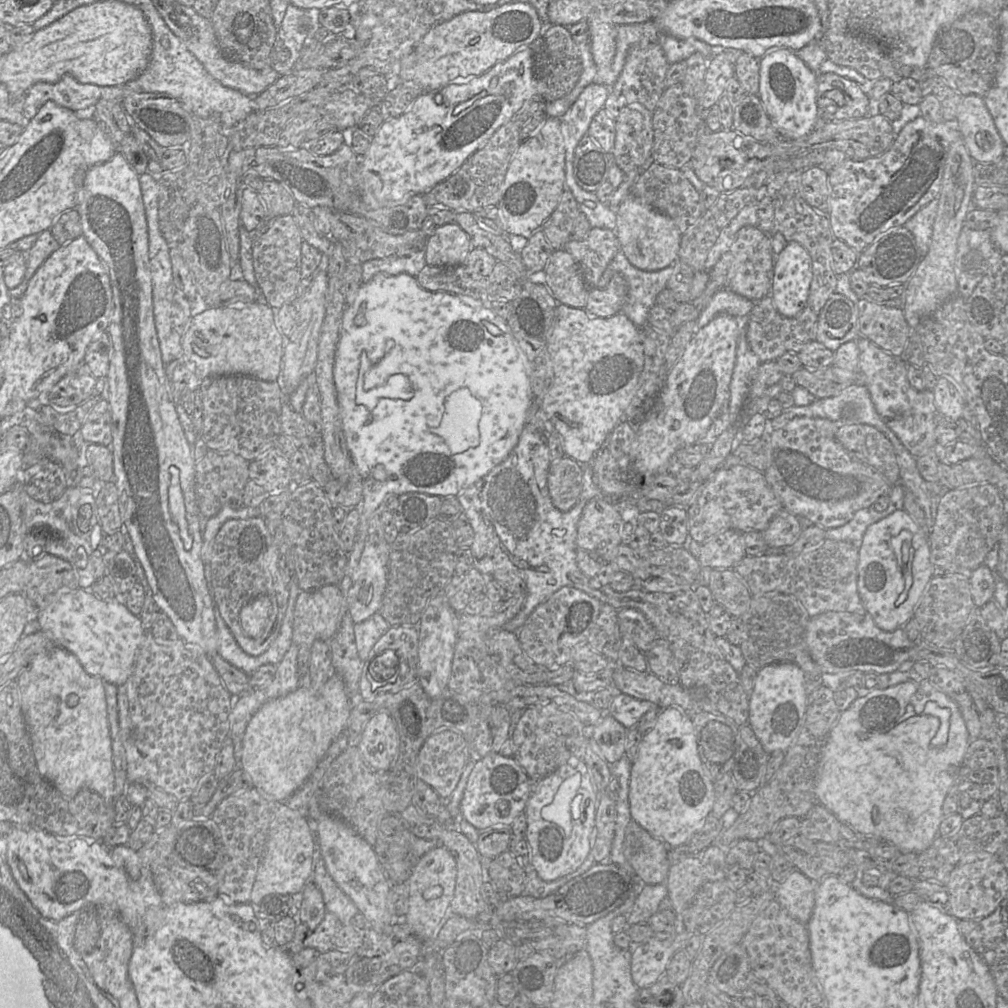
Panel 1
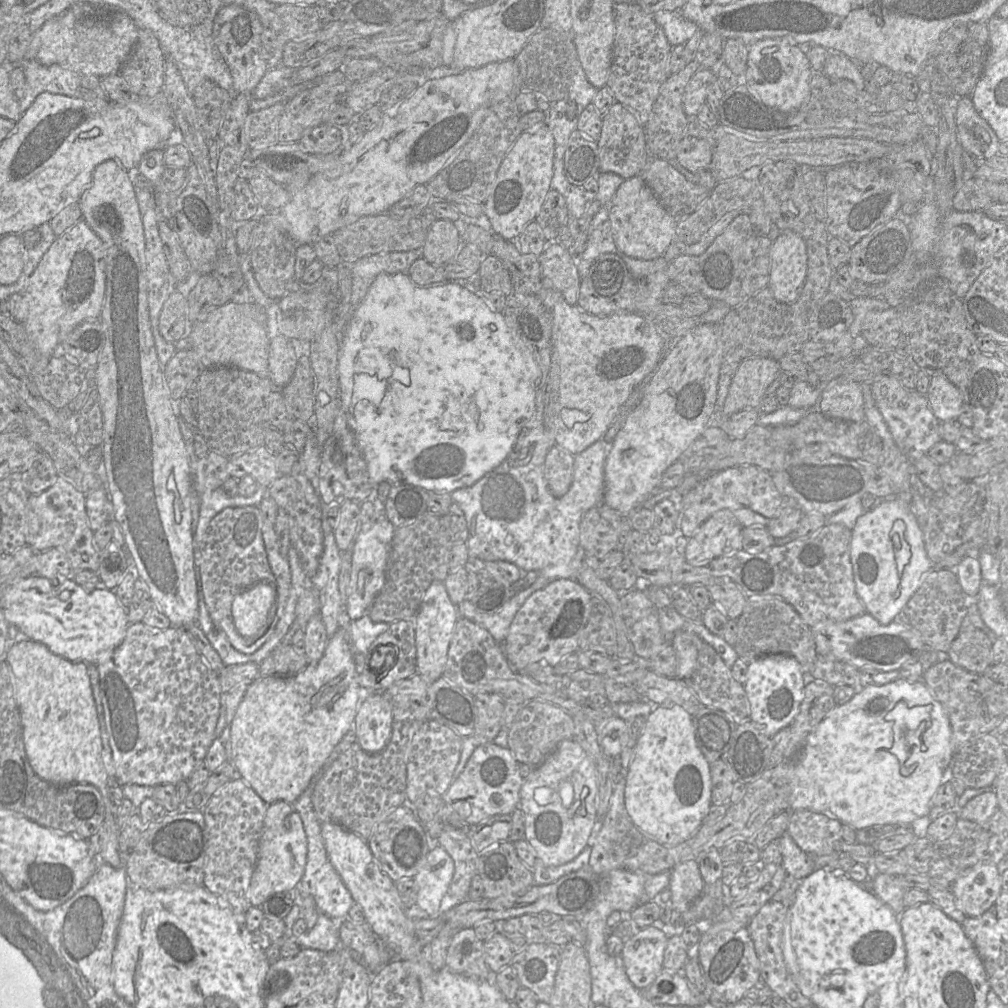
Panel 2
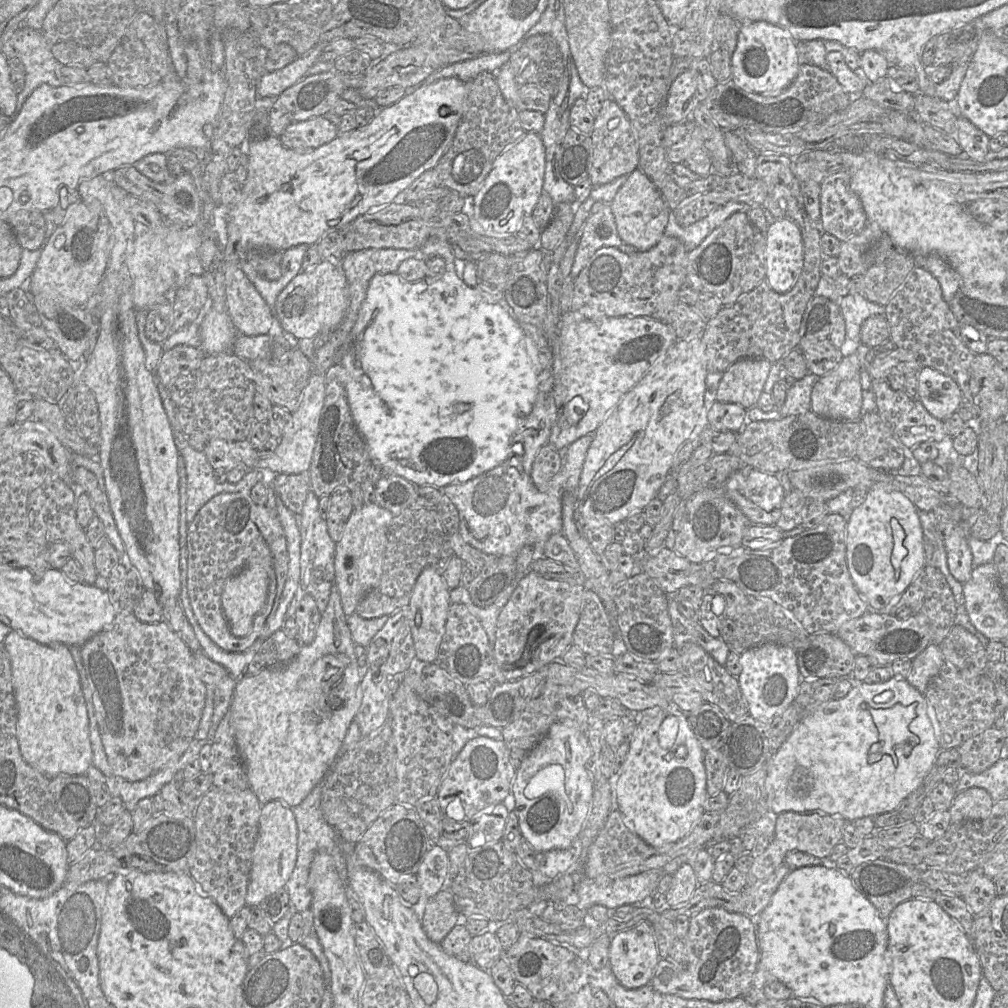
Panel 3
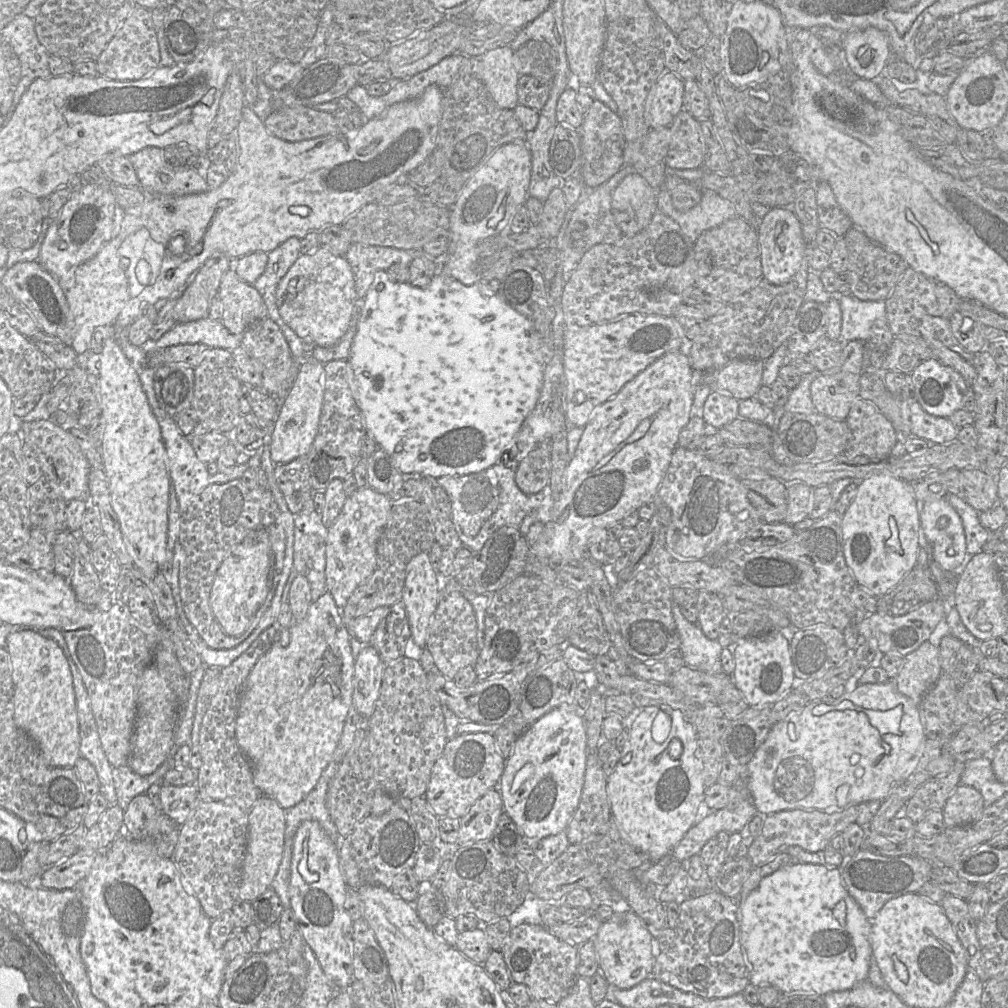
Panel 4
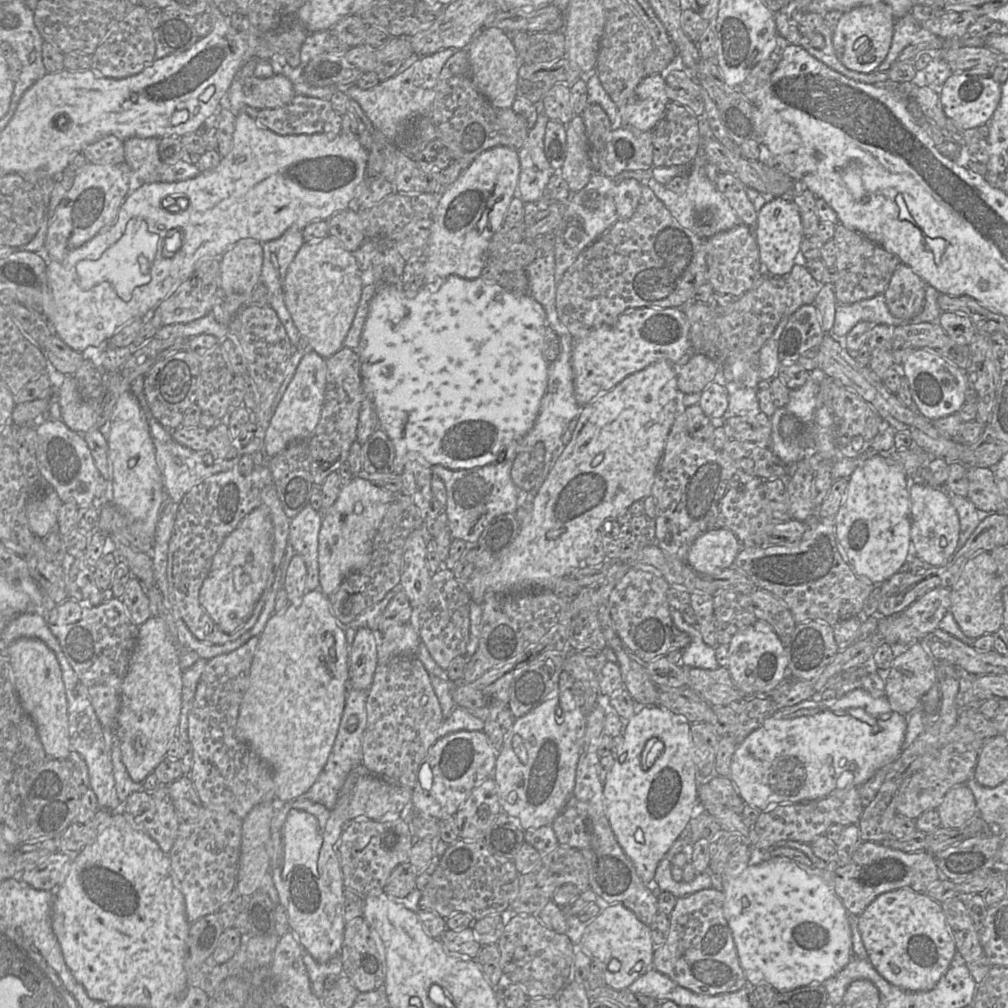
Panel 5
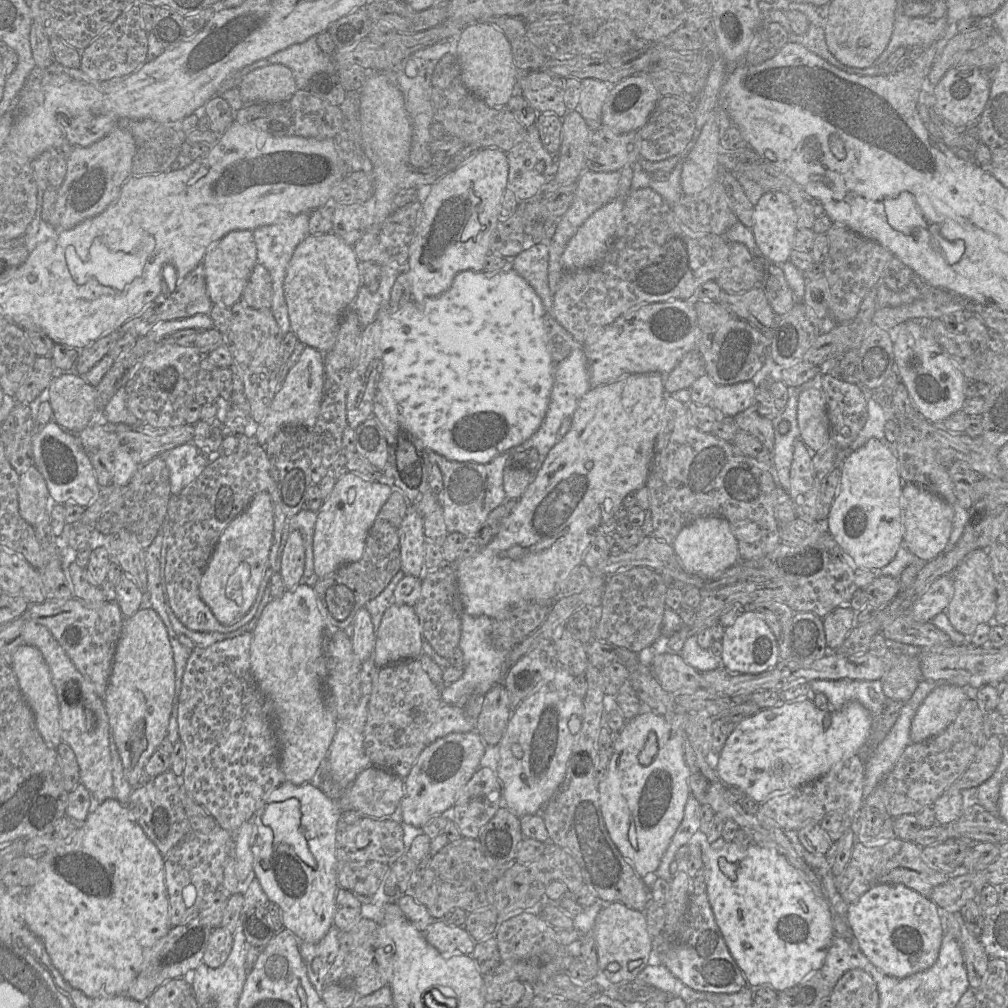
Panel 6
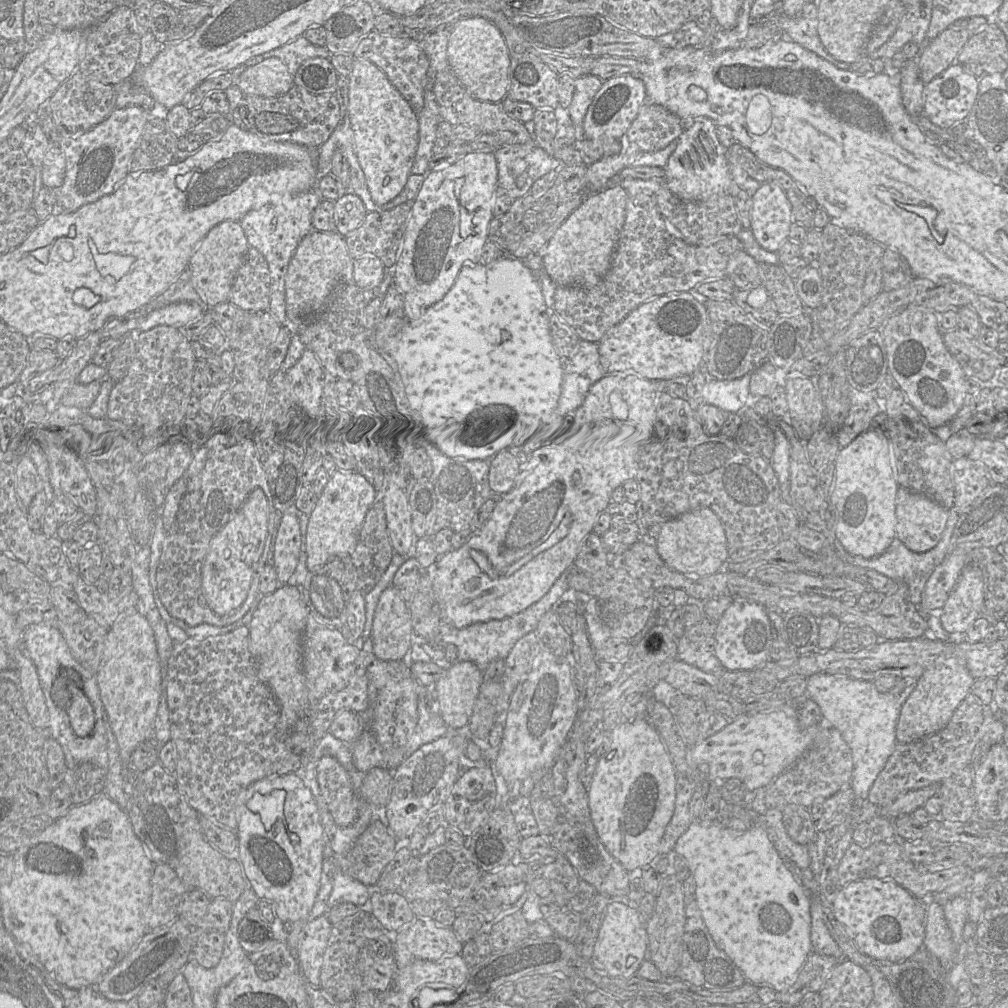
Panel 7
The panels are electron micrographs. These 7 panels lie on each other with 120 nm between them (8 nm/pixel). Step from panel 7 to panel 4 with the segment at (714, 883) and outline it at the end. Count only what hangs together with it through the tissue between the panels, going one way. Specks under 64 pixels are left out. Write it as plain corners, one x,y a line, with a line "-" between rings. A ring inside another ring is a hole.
811,863
786,865
765,876
758,887
738,902
741,945
749,963
749,983
773,986
780,992
814,992
821,996
844,991
868,979
872,948
871,920
846,890
838,867

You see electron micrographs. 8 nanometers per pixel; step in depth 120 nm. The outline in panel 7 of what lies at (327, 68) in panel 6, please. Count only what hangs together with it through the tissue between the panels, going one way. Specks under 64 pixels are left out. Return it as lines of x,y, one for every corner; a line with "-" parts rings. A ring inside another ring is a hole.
299,36
281,47
258,55
258,57
262,56
264,59
275,57
282,60
290,75
294,77
305,60
315,57
329,58
330,55
326,47
314,45
303,36

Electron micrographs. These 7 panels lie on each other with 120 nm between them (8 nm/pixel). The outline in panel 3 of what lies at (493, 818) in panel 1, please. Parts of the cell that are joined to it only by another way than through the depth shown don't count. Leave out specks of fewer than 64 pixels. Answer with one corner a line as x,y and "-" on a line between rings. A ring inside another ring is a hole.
480,735
469,740
454,757
438,788
436,797
441,811
441,821
445,812
449,818
455,821
470,823
471,820
481,814
486,808
503,803
505,798
511,793
515,776
516,769
514,769
510,762
509,748
504,741

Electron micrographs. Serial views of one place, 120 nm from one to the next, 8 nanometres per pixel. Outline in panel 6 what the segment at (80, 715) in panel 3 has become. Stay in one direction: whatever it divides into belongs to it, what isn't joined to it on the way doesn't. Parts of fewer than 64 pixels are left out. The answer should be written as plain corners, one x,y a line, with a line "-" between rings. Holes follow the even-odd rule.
22,644
14,651
12,669
22,695
33,713
38,732
49,747
56,749
62,743
60,709
50,670
41,652
34,646

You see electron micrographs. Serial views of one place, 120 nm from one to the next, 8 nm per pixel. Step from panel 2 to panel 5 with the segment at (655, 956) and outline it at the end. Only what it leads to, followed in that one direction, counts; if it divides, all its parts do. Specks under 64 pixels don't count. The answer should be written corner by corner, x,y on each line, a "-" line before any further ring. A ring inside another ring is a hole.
611,904
590,922
584,930
579,946
593,958
593,961
598,962
606,986
615,990
627,989
636,979
653,968
656,947
653,944
649,926
642,923
622,904
-
612,959
620,962
620,969
617,972
608,970
608,964

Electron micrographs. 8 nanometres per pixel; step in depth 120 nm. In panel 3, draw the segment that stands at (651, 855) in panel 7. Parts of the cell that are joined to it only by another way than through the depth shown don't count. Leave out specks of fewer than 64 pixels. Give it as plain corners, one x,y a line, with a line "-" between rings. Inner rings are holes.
671,704
668,708
654,706
641,711
641,721
629,744
629,751
616,783
618,810
627,826
649,845
655,848
673,846
691,832
705,813
705,802
709,795
704,750
692,731
686,713
676,704

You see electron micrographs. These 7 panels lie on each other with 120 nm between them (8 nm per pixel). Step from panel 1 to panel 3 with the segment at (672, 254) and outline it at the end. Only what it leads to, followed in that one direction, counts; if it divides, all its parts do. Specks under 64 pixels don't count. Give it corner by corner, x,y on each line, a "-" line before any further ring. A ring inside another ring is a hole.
640,169
627,176
610,206
620,238
638,251
651,249
665,234
670,209
659,189

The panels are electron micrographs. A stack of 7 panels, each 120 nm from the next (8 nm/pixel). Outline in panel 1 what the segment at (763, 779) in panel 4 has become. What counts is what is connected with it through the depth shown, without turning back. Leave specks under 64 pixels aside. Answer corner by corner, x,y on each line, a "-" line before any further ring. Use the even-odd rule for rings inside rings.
929,679
915,682
908,680
895,686
869,691
865,696
859,696
848,709
842,711
830,731
823,746
821,759
815,777
815,796
821,805
832,812
841,823
845,823
854,830
874,835
881,840
892,842
900,852
922,852
929,848
939,835
939,826
944,818
942,812
943,802
951,787
956,782
957,772
964,758
971,738
958,705
945,693
937,689

